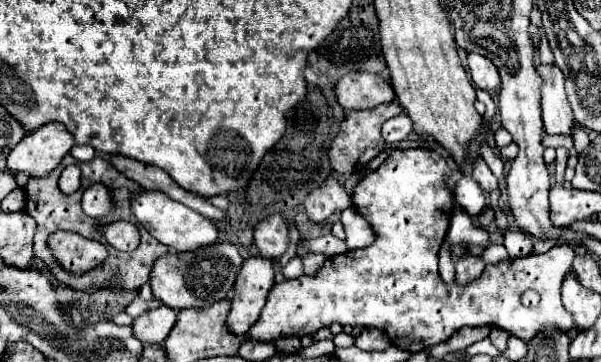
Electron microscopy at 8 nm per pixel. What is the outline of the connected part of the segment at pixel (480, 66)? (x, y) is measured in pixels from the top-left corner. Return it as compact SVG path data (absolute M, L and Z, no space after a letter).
M470 52L468 54L468 72L470 72L472 84L476 88L486 90L486 92L500 88L500 74L490 58L486 58L478 52L474 52L474 54Z

